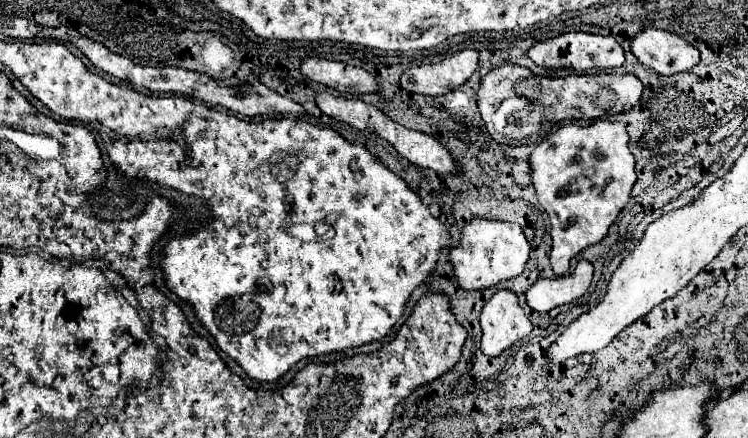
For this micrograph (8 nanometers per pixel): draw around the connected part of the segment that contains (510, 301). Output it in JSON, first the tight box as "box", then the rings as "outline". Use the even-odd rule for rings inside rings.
{"box":[481,290,533,358],"outline":[[[499,290],[483,306],[481,330],[481,350],[495,358],[511,344],[525,338],[533,330],[533,324],[519,306],[517,296],[511,290]]]}

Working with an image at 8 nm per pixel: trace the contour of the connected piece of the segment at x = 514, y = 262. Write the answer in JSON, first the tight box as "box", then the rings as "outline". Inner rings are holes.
{"box":[449,218,531,292],"outline":[[[473,218],[473,222],[469,222],[463,230],[463,244],[451,248],[449,254],[457,286],[475,292],[511,280],[525,270],[525,264],[529,260],[529,250],[531,250],[529,242],[521,226],[509,222],[489,222],[489,220]]]}

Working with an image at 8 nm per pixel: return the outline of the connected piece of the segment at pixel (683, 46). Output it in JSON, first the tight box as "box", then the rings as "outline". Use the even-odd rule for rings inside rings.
{"box":[631,28,699,76],"outline":[[[655,28],[637,32],[631,40],[631,52],[641,64],[665,76],[689,70],[699,62],[699,50],[693,44],[673,32]]]}

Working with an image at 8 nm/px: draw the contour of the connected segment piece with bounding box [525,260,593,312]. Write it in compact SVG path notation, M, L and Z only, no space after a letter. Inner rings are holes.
M579 260L575 270L561 278L539 278L525 292L527 306L535 312L549 312L561 304L583 296L591 284L593 266L587 260Z

